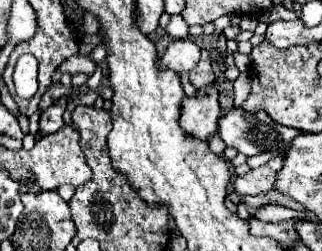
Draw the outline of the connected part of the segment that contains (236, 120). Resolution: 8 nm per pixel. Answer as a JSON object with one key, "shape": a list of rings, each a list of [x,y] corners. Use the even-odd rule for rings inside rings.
{"shape":[[[232,107],[224,117],[220,117],[218,133],[228,147],[244,155],[258,155],[262,151],[282,151],[286,153],[292,137],[300,131],[276,125],[268,115],[266,121],[260,121],[256,113],[246,113],[242,107]]]}

